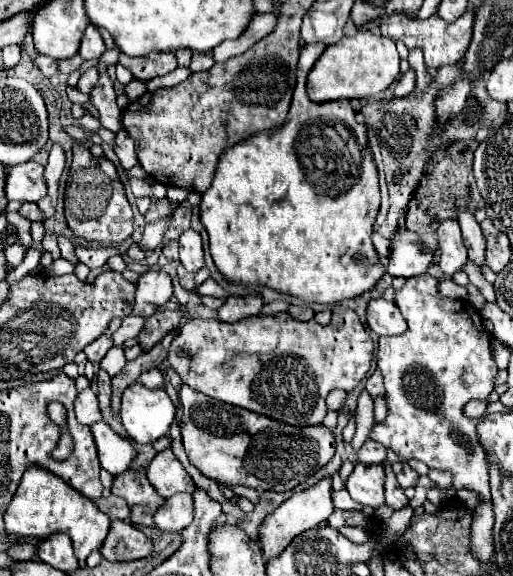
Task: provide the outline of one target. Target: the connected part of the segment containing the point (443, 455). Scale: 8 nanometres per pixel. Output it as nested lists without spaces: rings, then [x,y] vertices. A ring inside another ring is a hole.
[[[421,274],[415,278],[407,278],[405,286],[401,290],[395,290],[393,302],[401,310],[409,328],[401,336],[379,338],[377,366],[381,368],[385,380],[385,398],[389,404],[389,412],[381,424],[373,424],[369,440],[381,442],[405,460],[415,458],[425,462],[429,468],[453,472],[455,490],[467,488],[477,492],[485,504],[475,508],[475,520],[471,526],[471,550],[473,554],[477,554],[477,558],[489,560],[493,554],[493,508],[489,494],[487,456],[483,446],[479,446],[479,438],[475,434],[475,424],[479,424],[479,420],[463,416],[463,406],[469,400],[487,400],[487,396],[493,392],[497,366],[489,348],[491,334],[483,328],[481,314],[473,310],[473,306],[467,300],[445,298],[439,294],[437,286],[437,278],[433,278],[431,274]]]

